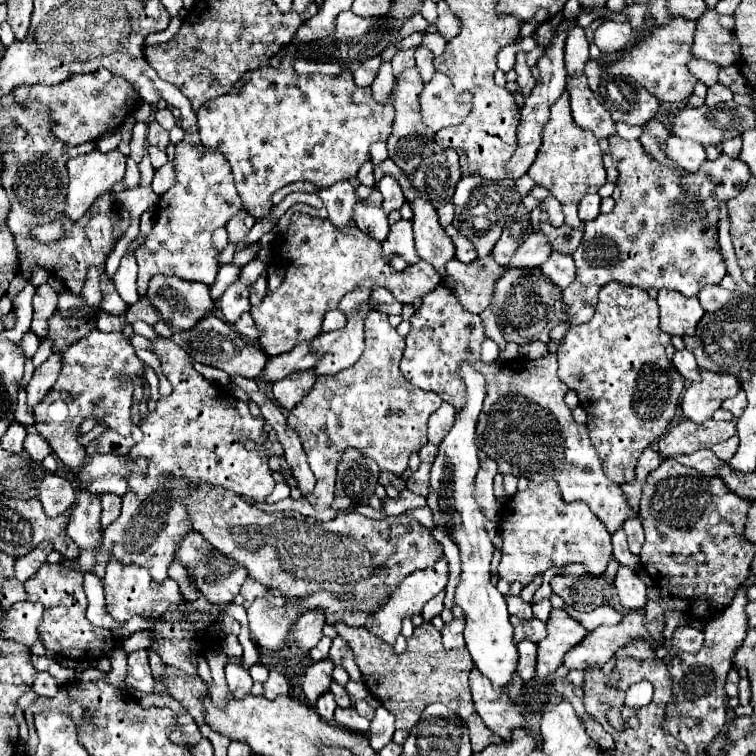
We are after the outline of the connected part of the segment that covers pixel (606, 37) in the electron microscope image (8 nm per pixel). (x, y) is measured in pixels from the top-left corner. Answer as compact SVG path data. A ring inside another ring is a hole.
M604 20L596 30L594 30L594 40L592 40L600 52L612 54L626 50L634 44L634 30L628 22L614 22L614 20Z

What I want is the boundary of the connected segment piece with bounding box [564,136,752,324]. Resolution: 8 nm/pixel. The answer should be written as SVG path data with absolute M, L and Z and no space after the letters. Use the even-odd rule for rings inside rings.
M620 136L610 138L610 156L620 172L616 186L622 194L610 214L600 214L596 220L586 222L582 242L572 254L576 262L576 278L564 290L564 302L570 306L570 324L584 324L594 316L599 290L612 280L624 282L628 286L638 286L642 290L678 290L686 296L696 296L700 292L700 286L718 284L726 276L726 262L722 252L718 250L720 206L730 198L736 198L752 176L750 168L742 160L730 158L726 154L720 154L714 162L706 160L698 172L674 170L648 158L638 140L624 140Z

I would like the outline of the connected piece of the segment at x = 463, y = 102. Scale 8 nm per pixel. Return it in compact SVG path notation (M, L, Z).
M434 72L434 78L426 84L420 96L420 106L422 120L432 132L438 132L450 124L460 124L472 108L468 94L458 100L452 90L452 82L440 72Z

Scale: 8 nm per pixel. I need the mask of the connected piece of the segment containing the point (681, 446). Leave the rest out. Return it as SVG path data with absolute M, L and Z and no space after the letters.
M680 420L678 424L670 426L658 440L658 454L662 458L670 458L672 454L694 454L700 448L710 448L734 434L734 422L706 420L702 424L696 424L692 420Z

